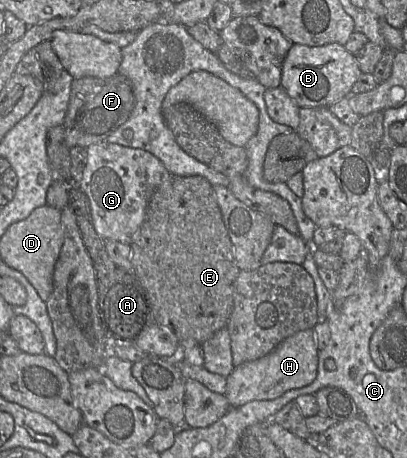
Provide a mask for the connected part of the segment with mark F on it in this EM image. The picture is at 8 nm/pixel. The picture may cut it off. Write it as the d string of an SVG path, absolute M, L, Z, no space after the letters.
M117 73L108 78L83 77L73 79L68 110L64 120L65 143L72 147L87 148L107 141L123 125L135 107L135 96L130 80Z

